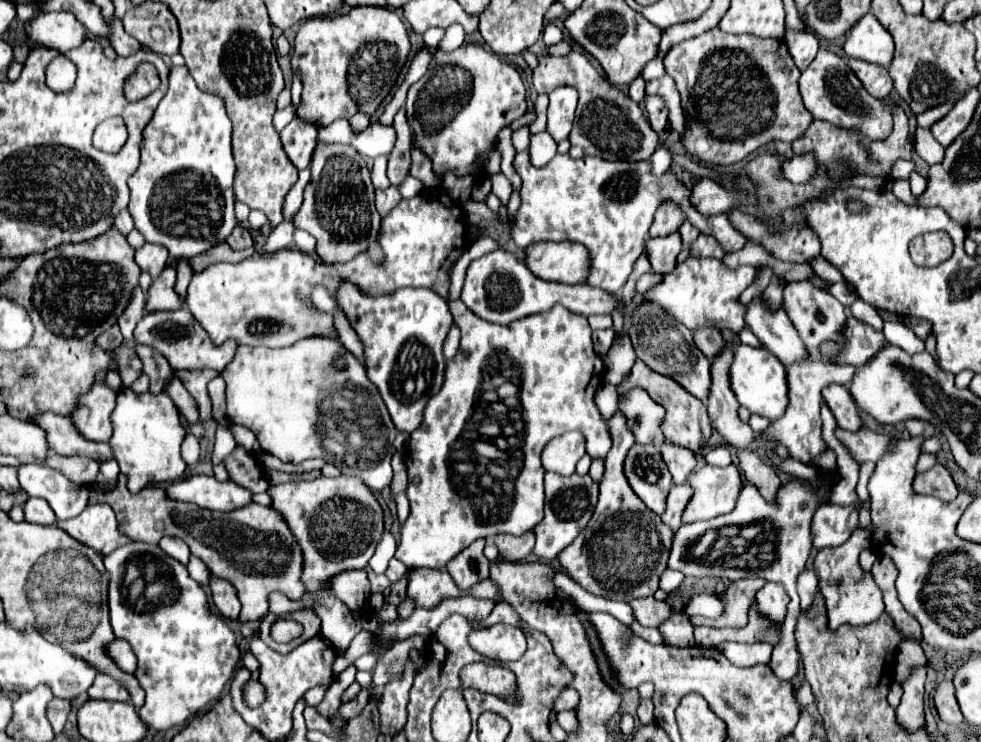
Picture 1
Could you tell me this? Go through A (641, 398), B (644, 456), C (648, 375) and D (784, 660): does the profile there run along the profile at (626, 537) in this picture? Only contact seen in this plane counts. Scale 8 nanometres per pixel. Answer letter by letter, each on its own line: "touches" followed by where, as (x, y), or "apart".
A: touches (627, 424)
B: touches (632, 488)
C: apart
D: touches (669, 549)

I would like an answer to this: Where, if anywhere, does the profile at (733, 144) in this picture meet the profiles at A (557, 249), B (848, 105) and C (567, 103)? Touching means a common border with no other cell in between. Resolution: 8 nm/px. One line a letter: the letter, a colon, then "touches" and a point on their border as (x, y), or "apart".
A: apart
B: touches (802, 97)
C: apart

